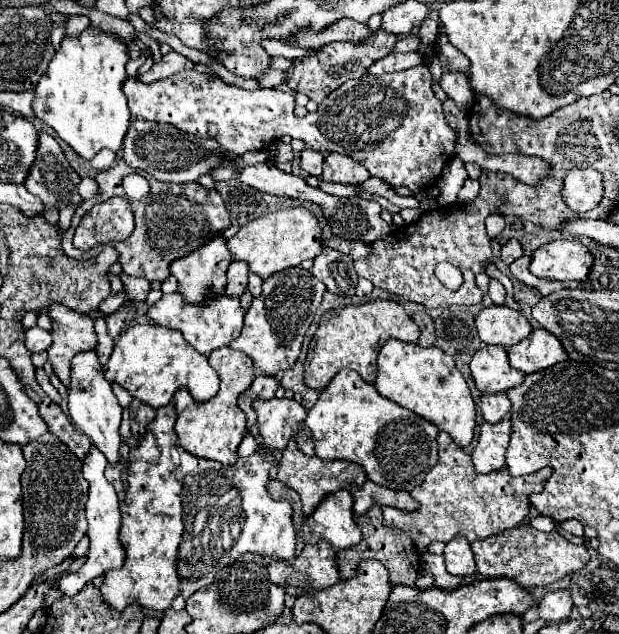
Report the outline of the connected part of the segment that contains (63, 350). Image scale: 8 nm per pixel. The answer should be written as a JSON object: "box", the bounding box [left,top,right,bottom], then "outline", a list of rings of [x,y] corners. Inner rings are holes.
{"box":[46,303,96,387],"outline":[[[60,303],[50,305],[48,315],[52,319],[52,345],[46,351],[48,361],[54,369],[54,375],[68,387],[70,359],[80,351],[96,347],[94,319]]]}

